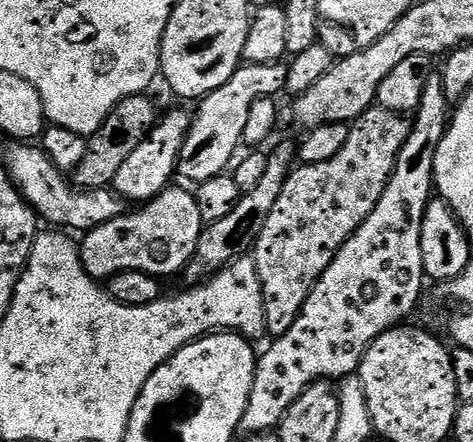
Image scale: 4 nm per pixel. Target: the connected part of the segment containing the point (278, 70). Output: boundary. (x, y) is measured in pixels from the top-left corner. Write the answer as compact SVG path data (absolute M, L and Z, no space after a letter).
M283 62L248 63L241 65L234 77L226 81L226 85L204 96L198 113L195 112L192 128L180 154L179 174L185 175L189 179L187 182L192 185L199 185L210 181L210 177L225 174L233 166L232 158L235 157L236 150L244 143L246 121L249 120L255 103L260 99L271 99L278 96L278 93L281 94L287 80L288 68Z

